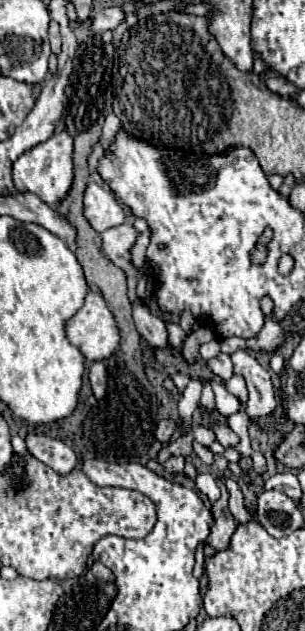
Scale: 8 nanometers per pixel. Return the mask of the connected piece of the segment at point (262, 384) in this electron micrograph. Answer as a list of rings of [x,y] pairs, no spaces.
[[[248,351],[232,353],[232,363],[234,363],[234,374],[242,375],[246,379],[250,391],[246,407],[248,417],[260,417],[274,411],[278,401],[274,397],[274,385],[268,371]]]

